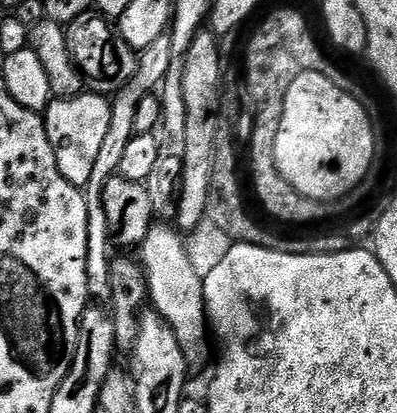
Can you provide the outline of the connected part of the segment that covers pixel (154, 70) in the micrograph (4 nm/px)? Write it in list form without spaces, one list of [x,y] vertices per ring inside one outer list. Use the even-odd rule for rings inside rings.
[[[164,34],[158,40],[152,41],[148,49],[144,49],[138,58],[138,68],[131,77],[130,83],[113,96],[110,108],[112,109],[112,121],[108,121],[108,134],[96,157],[96,166],[92,168],[92,177],[84,189],[86,204],[88,205],[88,285],[91,289],[109,288],[110,265],[112,254],[112,236],[108,217],[106,216],[106,201],[104,192],[108,181],[118,175],[120,161],[124,161],[124,152],[128,150],[128,141],[134,139],[134,126],[136,125],[136,109],[140,109],[140,101],[144,101],[146,95],[153,95],[166,81],[166,74],[171,65],[172,41],[169,34]]]

